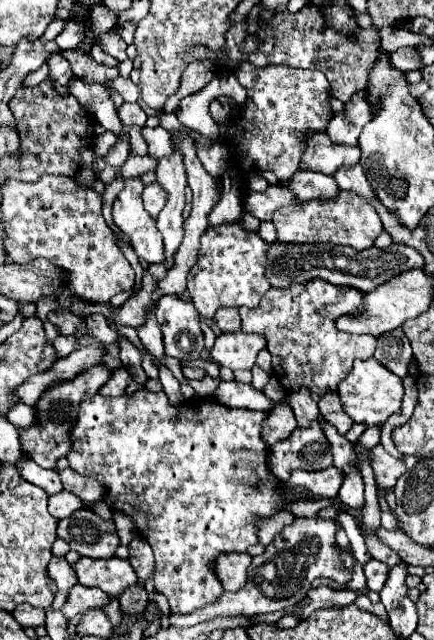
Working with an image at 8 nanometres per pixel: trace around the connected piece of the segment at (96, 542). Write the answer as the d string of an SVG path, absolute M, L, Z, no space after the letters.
M78 509L72 517L60 521L58 537L68 541L76 553L90 559L110 559L120 547L114 521L104 521L90 509Z

